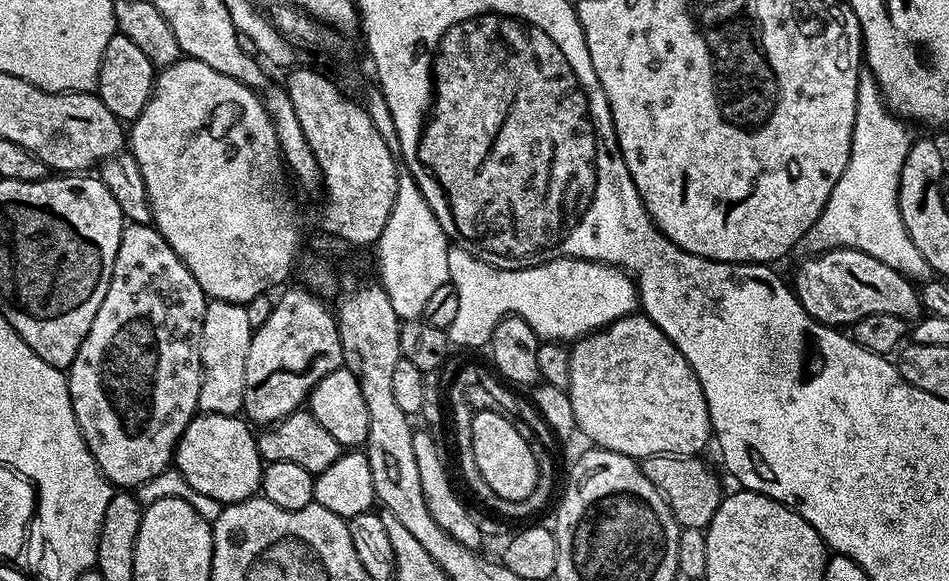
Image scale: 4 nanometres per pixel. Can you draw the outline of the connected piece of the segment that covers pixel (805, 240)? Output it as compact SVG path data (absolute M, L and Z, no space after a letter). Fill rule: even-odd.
M861 75L858 82L854 134L846 170L842 170L842 178L834 182L834 190L830 190L830 198L822 214L818 214L810 230L802 234L798 245L799 251L804 251L804 254L819 254L835 248L853 248L870 254L870 258L878 258L878 262L886 262L886 266L898 270L913 282L923 282L933 275L933 270L926 262L926 258L922 258L922 250L914 246L900 213L900 171L914 143L914 136L908 133L907 127L909 128L909 125L884 103L884 96L873 76Z

